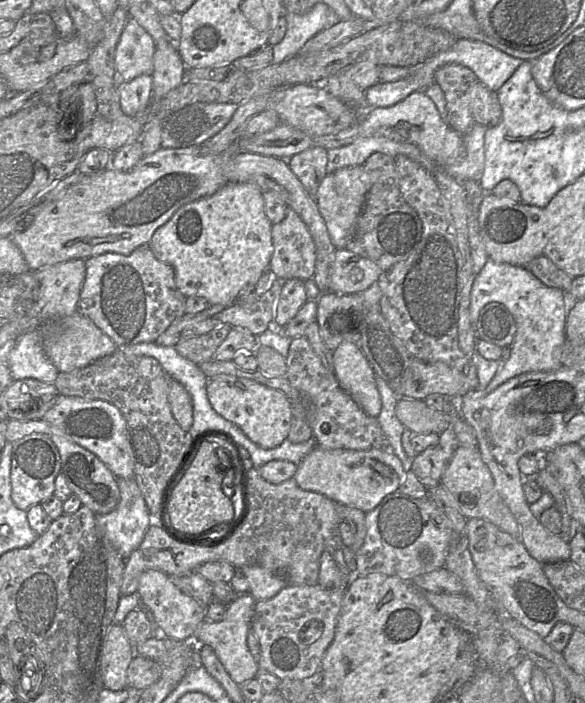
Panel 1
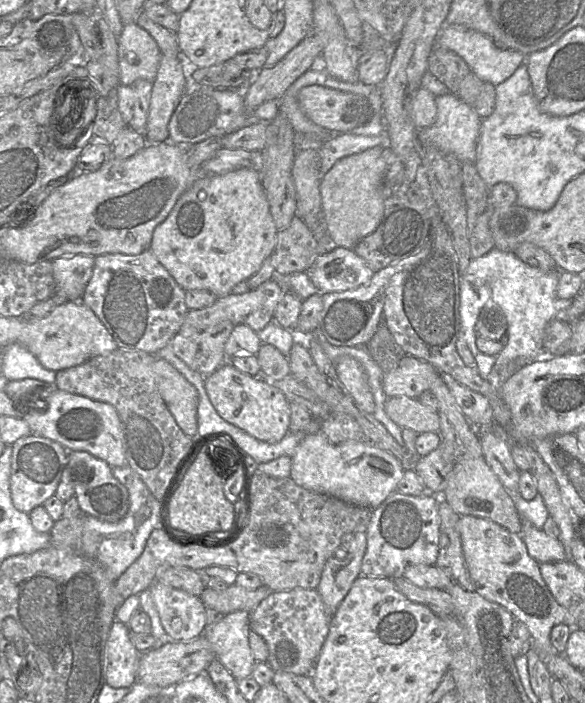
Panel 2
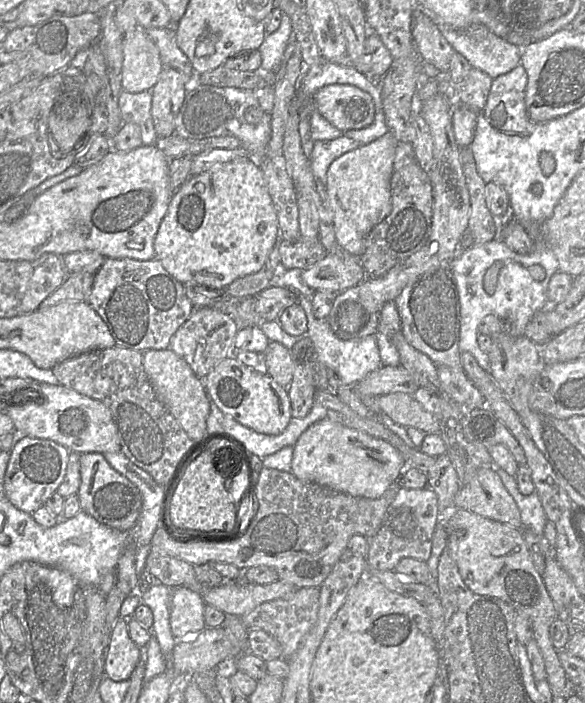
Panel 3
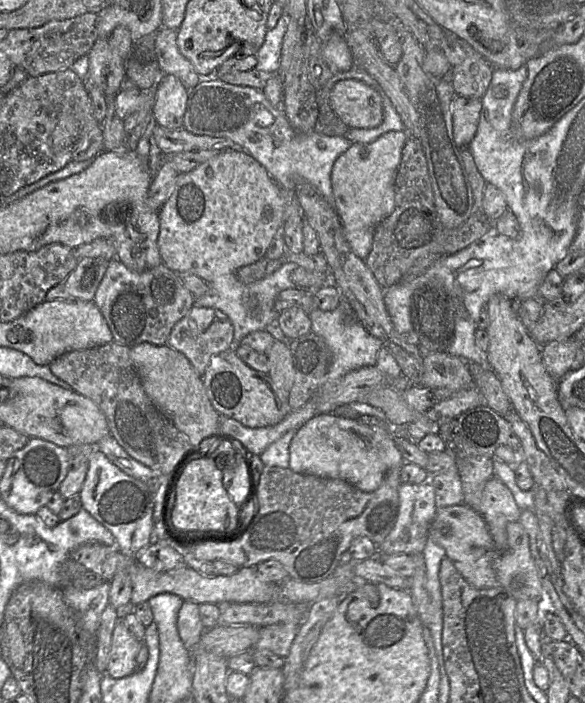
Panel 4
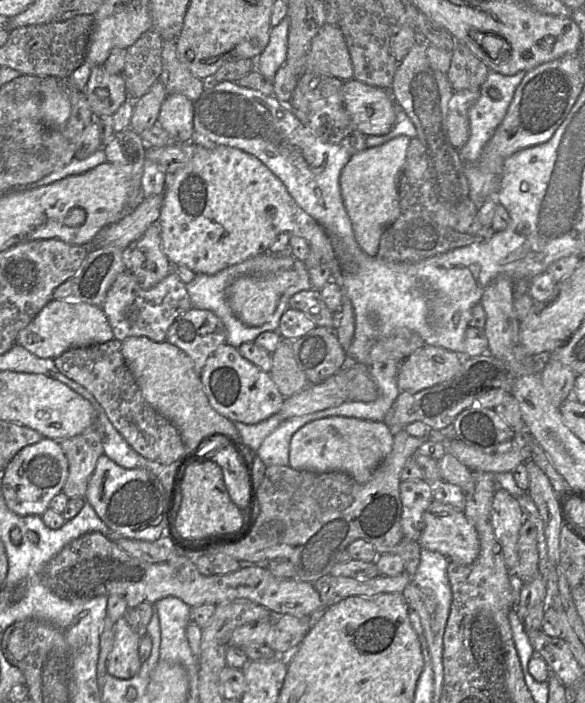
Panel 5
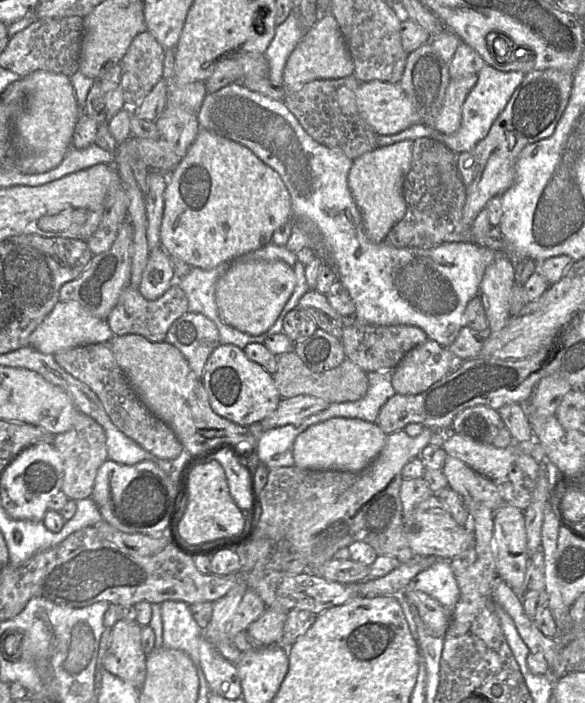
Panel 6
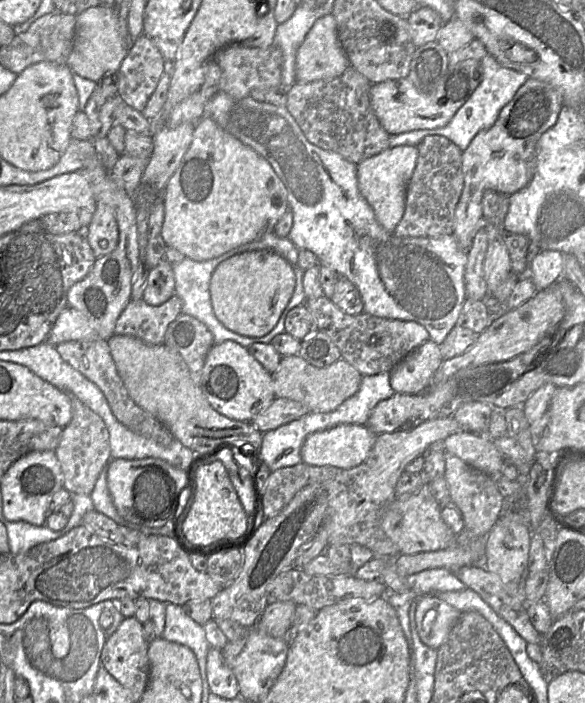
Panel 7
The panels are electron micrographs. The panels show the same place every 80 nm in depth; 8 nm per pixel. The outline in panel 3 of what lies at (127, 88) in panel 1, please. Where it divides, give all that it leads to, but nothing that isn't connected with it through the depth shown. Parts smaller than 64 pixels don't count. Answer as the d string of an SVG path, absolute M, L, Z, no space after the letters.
M122 90L119 96L119 110L123 122L137 124L141 129L142 146L157 145L158 135L152 118L152 92L150 90L132 93Z

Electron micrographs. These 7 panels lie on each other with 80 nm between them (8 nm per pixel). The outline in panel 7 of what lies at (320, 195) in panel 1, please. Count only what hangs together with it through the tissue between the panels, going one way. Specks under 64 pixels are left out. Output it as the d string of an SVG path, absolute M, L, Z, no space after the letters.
M402 145L390 147L357 164L358 188L362 196L373 208L378 222L389 232L393 232L404 216L407 185L418 159L416 146Z

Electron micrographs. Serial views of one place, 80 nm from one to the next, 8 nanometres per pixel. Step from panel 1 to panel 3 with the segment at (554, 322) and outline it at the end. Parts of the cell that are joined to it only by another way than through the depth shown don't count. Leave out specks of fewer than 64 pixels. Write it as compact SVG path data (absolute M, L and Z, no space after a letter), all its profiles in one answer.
M496 238L490 242L480 244L480 245L472 245L467 250L461 250L458 255L451 261L451 269L452 273L455 279L458 296L459 296L459 304L460 304L460 340L459 340L459 350L460 352L469 352L471 351L474 353L475 349L477 349L478 342L478 326L483 317L485 317L488 314L494 314L498 316L503 322L504 322L504 331L508 330L508 333L513 337L520 337L525 335L526 326L528 325L531 318L534 316L534 314L543 309L548 301L548 285L550 282L551 277L559 272L559 262L557 257L555 256L552 249L549 247L549 245L540 238L534 238L534 241L536 242L536 245L534 249L528 253L528 254L520 254L513 250L511 250L505 242L501 238Z

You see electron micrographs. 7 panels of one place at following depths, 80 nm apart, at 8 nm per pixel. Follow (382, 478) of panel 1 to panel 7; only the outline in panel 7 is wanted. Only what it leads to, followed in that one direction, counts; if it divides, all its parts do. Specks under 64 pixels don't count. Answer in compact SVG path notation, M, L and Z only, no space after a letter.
M340 424L307 436L301 447L302 462L348 469L361 464L376 439L367 425Z

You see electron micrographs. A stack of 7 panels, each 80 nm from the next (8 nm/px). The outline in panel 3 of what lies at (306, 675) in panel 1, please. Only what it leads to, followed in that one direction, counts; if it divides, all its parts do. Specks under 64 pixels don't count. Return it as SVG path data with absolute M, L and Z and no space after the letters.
M316 587L298 588L290 598L274 599L255 607L248 614L241 617L242 622L248 630L262 629L276 638L282 648L281 658L289 660L316 622L319 595L319 589Z

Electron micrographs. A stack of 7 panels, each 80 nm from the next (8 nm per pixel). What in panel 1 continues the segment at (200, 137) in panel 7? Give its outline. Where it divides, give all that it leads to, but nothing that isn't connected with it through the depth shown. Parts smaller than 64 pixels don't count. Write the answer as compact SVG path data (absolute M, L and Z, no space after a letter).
M228 182L213 195L181 207L155 231L149 246L159 261L173 268L176 286L185 297L202 297L210 305L229 304L269 269L274 252L272 225L265 213L263 192L256 185Z

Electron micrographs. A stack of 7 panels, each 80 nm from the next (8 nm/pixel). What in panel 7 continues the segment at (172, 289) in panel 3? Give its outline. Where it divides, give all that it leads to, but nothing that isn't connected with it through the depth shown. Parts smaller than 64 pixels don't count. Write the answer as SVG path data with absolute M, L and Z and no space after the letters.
M176 294L159 306L131 299L117 319L114 333L138 338L149 345L163 344L169 324L180 314L182 301Z

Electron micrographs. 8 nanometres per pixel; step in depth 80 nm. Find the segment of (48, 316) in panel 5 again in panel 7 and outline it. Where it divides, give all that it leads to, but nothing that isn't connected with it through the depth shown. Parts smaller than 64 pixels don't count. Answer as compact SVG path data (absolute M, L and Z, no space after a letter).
M68 306L58 316L47 342L56 346L66 341L97 338L98 335L88 318L80 311Z

